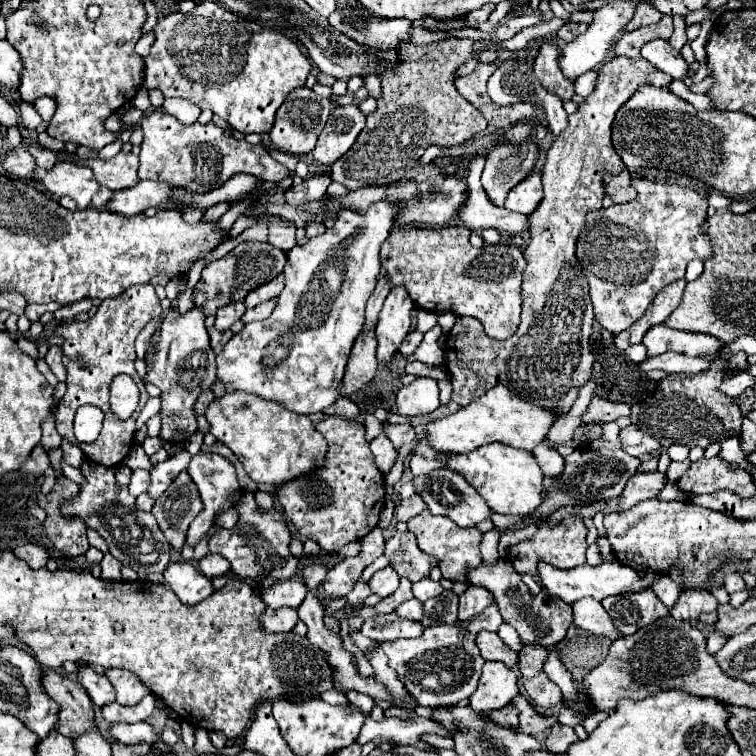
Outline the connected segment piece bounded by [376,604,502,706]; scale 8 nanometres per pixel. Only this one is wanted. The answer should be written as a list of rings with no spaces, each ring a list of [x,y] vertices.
[[[490,604],[476,620],[468,620],[462,624],[438,624],[432,628],[424,628],[422,636],[414,640],[394,640],[376,644],[376,648],[384,650],[388,656],[388,666],[396,670],[400,682],[408,692],[412,692],[418,706],[450,706],[460,702],[462,698],[472,696],[476,690],[484,660],[476,648],[476,634],[480,630],[498,630],[502,624],[502,616],[496,604]]]

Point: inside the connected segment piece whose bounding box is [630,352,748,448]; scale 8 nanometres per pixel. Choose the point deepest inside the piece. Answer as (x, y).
(690, 411)

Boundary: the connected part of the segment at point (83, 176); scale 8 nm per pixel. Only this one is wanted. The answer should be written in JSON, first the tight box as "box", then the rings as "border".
{"box":[32,162,100,210],"border":[[[56,162],[56,166],[52,166],[50,170],[36,168],[32,180],[40,182],[50,194],[70,196],[72,200],[76,200],[80,210],[90,206],[92,196],[100,188],[90,168],[76,166],[70,162]]]}

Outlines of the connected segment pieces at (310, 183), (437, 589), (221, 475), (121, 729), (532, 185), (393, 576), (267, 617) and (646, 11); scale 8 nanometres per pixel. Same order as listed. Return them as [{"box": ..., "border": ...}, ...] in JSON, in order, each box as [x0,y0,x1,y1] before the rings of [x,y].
[{"box":[286,174,332,204],"border":[[[328,174],[306,178],[302,184],[292,186],[292,196],[288,194],[286,202],[288,204],[306,204],[312,200],[320,200],[326,194],[326,188],[330,186],[330,182],[332,182],[332,178]]]},{"box":[412,578,444,602],"border":[[[424,578],[424,580],[416,582],[416,584],[412,584],[412,594],[414,594],[414,598],[420,600],[420,602],[426,602],[428,598],[440,596],[442,592],[444,592],[444,590],[442,590],[440,582],[434,582],[434,580],[430,580],[430,578]]]},{"box":[186,452,242,548],"border":[[[198,452],[196,456],[192,456],[192,460],[188,464],[188,474],[194,480],[194,484],[198,486],[198,492],[200,492],[200,498],[202,498],[202,504],[204,504],[204,510],[192,520],[192,524],[188,528],[186,542],[192,548],[206,536],[206,532],[212,526],[214,516],[218,512],[224,512],[224,510],[232,508],[240,500],[240,496],[242,496],[238,478],[234,478],[234,472],[228,470],[228,468],[224,468],[224,466],[234,466],[234,464],[230,460],[226,460],[226,458],[222,458],[220,454],[212,454],[212,452]]]},{"box":[110,722,158,746],"border":[[[146,722],[136,724],[110,724],[110,736],[122,744],[140,744],[148,742],[150,746],[156,746],[158,736]]]},{"box":[506,174,542,214],"border":[[[530,174],[526,180],[522,180],[516,188],[512,188],[512,192],[508,192],[506,198],[506,208],[520,212],[520,214],[532,214],[536,210],[536,206],[542,200],[542,174]]]},{"box":[368,566,400,598],"border":[[[386,566],[386,568],[378,570],[378,572],[368,580],[372,592],[378,594],[380,598],[390,596],[390,594],[398,588],[398,582],[400,582],[400,578],[398,578],[398,574],[396,574],[396,570],[394,570],[392,566]]]},{"box":[260,608,298,632],"border":[[[266,608],[260,616],[260,628],[264,632],[290,632],[298,622],[298,612],[294,608]]]},{"box":[624,4,662,32],"border":[[[638,4],[636,6],[636,12],[632,16],[632,20],[624,26],[626,32],[632,32],[636,28],[642,28],[642,26],[650,26],[650,24],[658,24],[662,18],[662,14],[658,10],[654,10],[652,6],[648,4]]]}]

